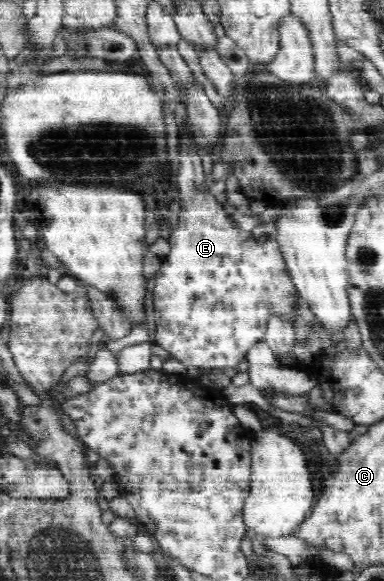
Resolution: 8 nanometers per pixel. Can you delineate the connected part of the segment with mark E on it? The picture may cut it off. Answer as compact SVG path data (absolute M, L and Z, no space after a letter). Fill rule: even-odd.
M188 121L178 136L178 189L181 214L178 214L179 230L167 234L171 245L169 254L162 258L159 270L150 285L153 292L156 344L190 369L210 368L214 371L230 366L236 367L245 360L247 350L266 334L267 321L275 313L291 318L297 302L296 286L285 272L285 261L278 240L257 244L249 232L235 228L233 220L223 212L215 198L204 190L205 172L201 165L201 154L191 137Z

